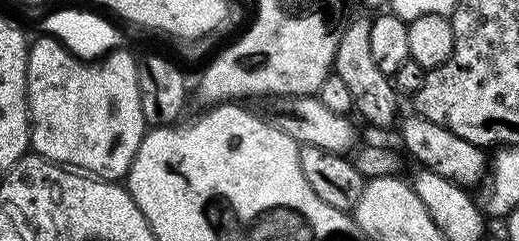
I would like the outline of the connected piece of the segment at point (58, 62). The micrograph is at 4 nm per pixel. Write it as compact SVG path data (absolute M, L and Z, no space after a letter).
M43 35L40 41L32 40L27 50L27 107L31 118L31 143L30 148L38 156L46 157L48 161L54 161L57 165L70 167L75 171L82 171L84 174L97 177L101 181L118 182L126 178L131 170L133 159L137 155L137 147L143 142L145 132L145 122L141 111L141 91L137 91L137 57L134 57L129 50L124 47L116 47L110 53L98 59L84 59L68 49L62 41L51 35Z

